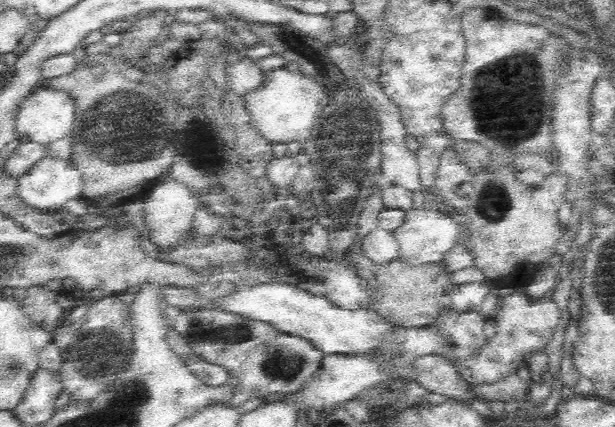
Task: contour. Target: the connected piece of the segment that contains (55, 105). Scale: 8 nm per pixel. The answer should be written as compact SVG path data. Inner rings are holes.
M40 89L40 91L32 91L18 109L16 115L16 133L20 141L28 141L28 143L54 143L58 139L70 137L72 127L74 127L74 119L76 119L76 105L74 99L64 93L64 91L52 91L52 89Z

